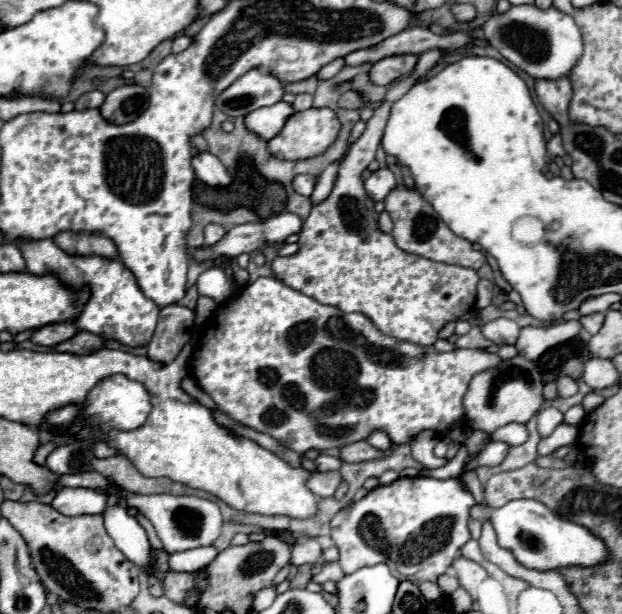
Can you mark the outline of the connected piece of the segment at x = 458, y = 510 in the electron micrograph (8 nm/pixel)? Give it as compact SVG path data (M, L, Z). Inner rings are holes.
M398 477L390 485L374 487L364 499L340 509L332 519L332 541L340 549L340 567L344 573L358 571L366 565L388 563L398 579L406 581L436 581L454 559L460 555L462 545L470 539L470 509L476 505L474 495L466 489L460 477L434 479L434 477Z

